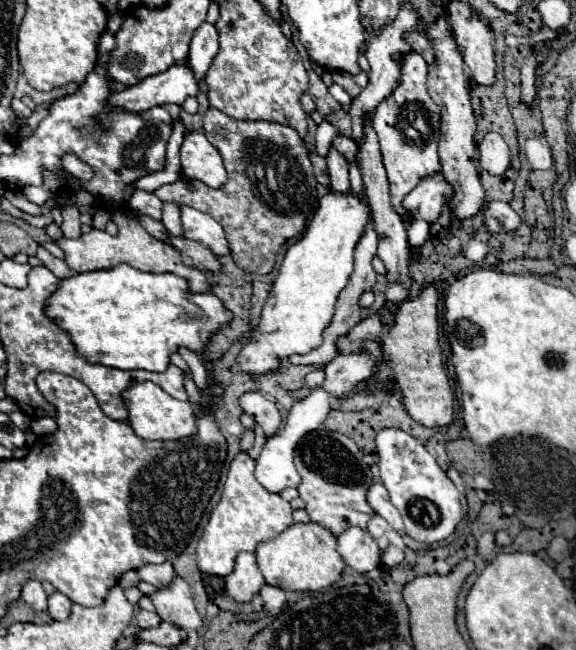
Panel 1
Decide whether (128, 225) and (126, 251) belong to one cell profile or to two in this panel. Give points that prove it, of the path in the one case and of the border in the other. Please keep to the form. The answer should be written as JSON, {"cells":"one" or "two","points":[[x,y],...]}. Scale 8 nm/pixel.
{"cells":"one","points":[[129,238]]}

